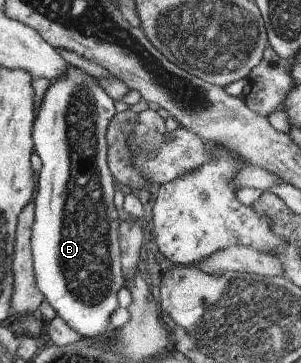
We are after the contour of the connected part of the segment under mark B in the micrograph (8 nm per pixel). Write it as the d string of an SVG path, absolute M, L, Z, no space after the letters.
M67 64L65 74L49 83L31 128L33 150L41 161L32 200L35 208L30 240L35 286L55 314L71 330L77 330L81 339L106 341L113 334L109 332L109 316L118 307L115 294L123 287L117 240L120 220L113 205L115 180L105 163L105 129L115 109L97 79L71 64Z

